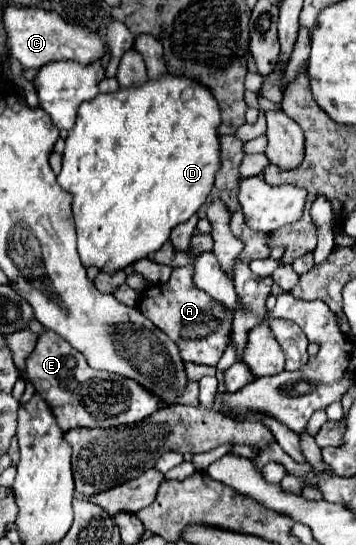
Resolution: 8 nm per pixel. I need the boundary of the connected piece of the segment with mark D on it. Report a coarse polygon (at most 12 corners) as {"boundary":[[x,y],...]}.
{"boundary":[[207,87],[81,103],[57,183],[85,267],[117,273],[199,211]]}

